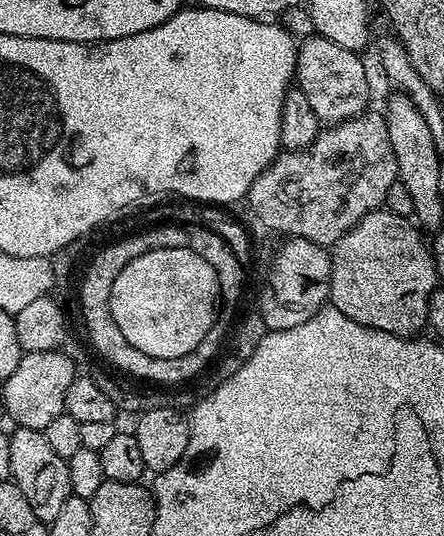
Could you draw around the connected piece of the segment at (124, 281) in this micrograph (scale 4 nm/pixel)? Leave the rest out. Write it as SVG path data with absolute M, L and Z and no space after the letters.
M189 247L151 250L147 254L139 254L139 258L127 262L127 266L123 266L123 270L119 270L119 278L115 278L115 282L111 286L111 318L115 318L115 326L119 326L123 338L127 338L127 342L131 342L131 346L135 346L135 350L143 350L143 354L160 360L181 360L187 354L191 354L191 350L195 350L195 346L199 346L199 342L203 342L203 338L207 338L207 330L211 330L211 326L217 318L219 294L219 278L215 274L214 267L199 254L193 253Z

